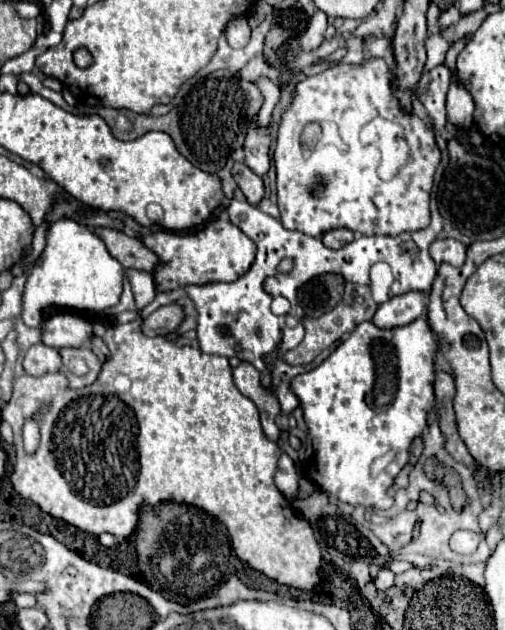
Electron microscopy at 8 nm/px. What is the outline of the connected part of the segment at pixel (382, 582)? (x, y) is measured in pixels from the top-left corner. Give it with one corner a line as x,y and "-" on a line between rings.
381,569
381,571
377,573
377,577
375,577
375,587
377,587
379,591
385,591
385,589
393,587
394,583
395,573
387,569

